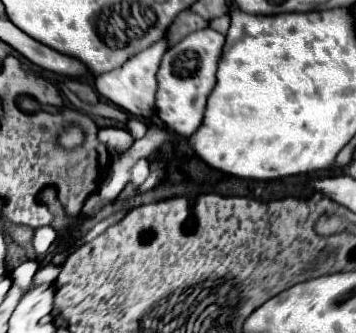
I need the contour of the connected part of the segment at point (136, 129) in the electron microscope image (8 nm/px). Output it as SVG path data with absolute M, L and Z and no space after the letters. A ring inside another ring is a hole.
M131 117L131 119L127 119L127 131L129 131L133 141L139 141L139 139L143 139L147 135L145 133L147 131L147 123L137 119L137 117Z

